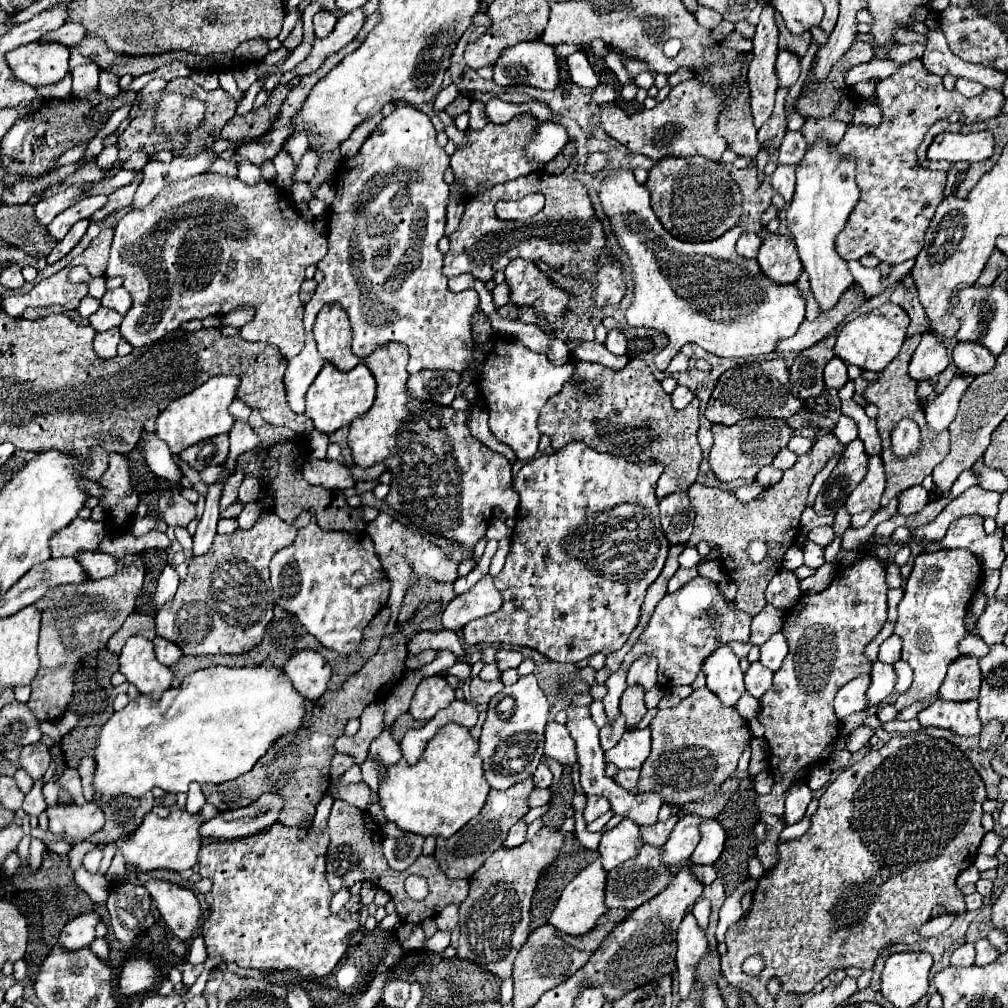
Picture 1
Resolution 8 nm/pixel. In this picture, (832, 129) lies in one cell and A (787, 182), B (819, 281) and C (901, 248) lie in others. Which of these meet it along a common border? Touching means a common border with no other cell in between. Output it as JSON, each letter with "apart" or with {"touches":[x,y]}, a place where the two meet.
{"A":"apart","B":{"touches":[824,141]},"C":{"touches":[842,136]}}

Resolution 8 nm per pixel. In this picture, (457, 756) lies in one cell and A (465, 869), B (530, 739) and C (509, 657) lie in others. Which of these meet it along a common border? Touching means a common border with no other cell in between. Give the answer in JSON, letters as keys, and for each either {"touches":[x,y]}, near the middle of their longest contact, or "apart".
{"A":{"touches":[468,822]},"B":{"touches":[482,766]},"C":"apart"}

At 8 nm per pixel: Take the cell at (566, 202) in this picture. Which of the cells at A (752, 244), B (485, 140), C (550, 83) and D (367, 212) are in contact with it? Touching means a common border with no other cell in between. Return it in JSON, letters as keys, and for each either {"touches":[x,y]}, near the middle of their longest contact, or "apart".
{"A":"apart","B":{"touches":[505,181]},"C":"apart","D":{"touches":[442,267]}}

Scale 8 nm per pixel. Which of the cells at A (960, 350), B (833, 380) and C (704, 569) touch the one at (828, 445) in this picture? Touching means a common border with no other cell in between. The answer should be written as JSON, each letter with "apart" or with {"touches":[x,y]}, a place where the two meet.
{"A":"apart","B":"apart","C":{"touches":[724,568]}}

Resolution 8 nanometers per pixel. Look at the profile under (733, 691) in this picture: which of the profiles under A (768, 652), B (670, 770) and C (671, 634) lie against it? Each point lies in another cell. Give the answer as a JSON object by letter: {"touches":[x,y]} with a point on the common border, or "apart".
{"A":"apart","B":{"touches":[718,698]},"C":{"touches":[712,653]}}

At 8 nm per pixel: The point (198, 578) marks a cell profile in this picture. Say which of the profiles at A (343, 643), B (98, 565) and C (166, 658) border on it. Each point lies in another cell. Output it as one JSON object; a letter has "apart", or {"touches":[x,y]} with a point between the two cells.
{"A":{"touches":[273,555]},"B":"apart","C":{"touches":[172,643]}}

